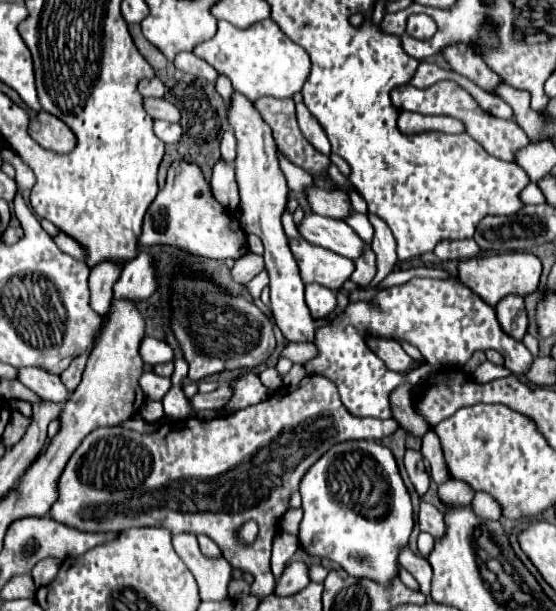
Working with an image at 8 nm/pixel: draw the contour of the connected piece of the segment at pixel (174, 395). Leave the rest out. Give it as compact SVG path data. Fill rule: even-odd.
M183 359L175 361L175 373L171 375L171 389L163 395L163 409L165 415L171 419L187 419L191 413L189 399L183 393L183 379L187 377L189 365L183 363Z

